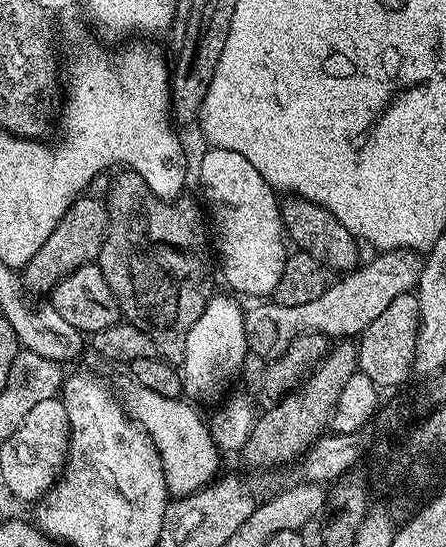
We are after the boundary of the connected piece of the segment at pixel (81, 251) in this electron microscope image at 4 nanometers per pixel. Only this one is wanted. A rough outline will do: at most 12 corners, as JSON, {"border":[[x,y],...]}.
{"border":[[81,197],[22,268],[29,292],[99,260],[103,198]]}

